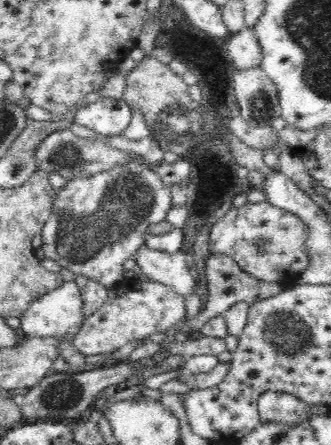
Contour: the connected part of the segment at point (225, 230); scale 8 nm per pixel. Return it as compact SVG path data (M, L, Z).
M267 201L232 208L212 226L208 236L210 255L229 256L244 274L268 284L291 286L308 268L304 254L304 230L300 219Z

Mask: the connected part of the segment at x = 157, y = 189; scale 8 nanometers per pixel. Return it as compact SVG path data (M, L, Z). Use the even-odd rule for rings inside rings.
M132 160L132 162L128 162L128 164L124 164L124 166L118 166L118 168L115 168L114 166L114 170L110 170L110 172L100 172L100 174L90 176L90 178L74 178L74 180L67 181L67 184L64 187L56 189L53 212L50 214L51 217L44 225L41 233L42 246L40 248L40 256L56 261L62 269L72 271L74 275L99 280L99 282L102 282L110 290L118 290L118 284L124 278L125 270L123 265L127 262L128 258L130 258L130 256L132 257L134 252L145 243L144 234L146 234L148 226L156 224L156 222L166 221L168 212L174 207L171 201L170 188L162 186L161 178L158 178L158 175L155 172L152 172L147 168L147 162L143 162L143 160Z

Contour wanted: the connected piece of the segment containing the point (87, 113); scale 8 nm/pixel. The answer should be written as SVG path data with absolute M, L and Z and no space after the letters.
M106 98L80 106L76 110L73 122L102 136L118 136L128 130L133 113L124 98Z

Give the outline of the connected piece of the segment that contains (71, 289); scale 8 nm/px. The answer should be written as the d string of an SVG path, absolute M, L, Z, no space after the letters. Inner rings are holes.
M75 280L63 282L62 286L49 291L38 300L34 300L28 310L20 317L20 332L26 338L54 338L73 342L79 334L82 326L86 324L87 304L83 297L82 290L78 287Z

